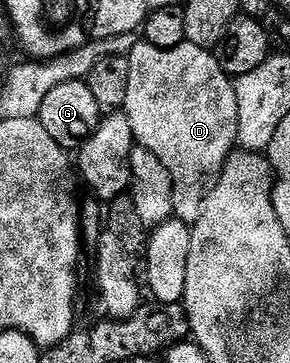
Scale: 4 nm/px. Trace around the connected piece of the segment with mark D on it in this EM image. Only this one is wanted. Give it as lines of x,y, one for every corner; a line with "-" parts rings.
140,40
133,47
133,51
127,54
126,58
129,63
129,95
125,95
122,112
126,113
129,119
129,127
133,127
136,146
153,151
153,155
157,155
157,159
161,159
161,163
165,163
165,171
169,171
171,182
175,188
175,217
186,225
192,226
197,219
201,219
203,204
210,197
215,184
219,182
219,173
223,170
224,163
231,156
239,140
237,135
237,91
235,90
235,82
221,67
221,63
215,58
212,50
203,49
199,45
190,43
162,49
161,47
153,47
145,40

